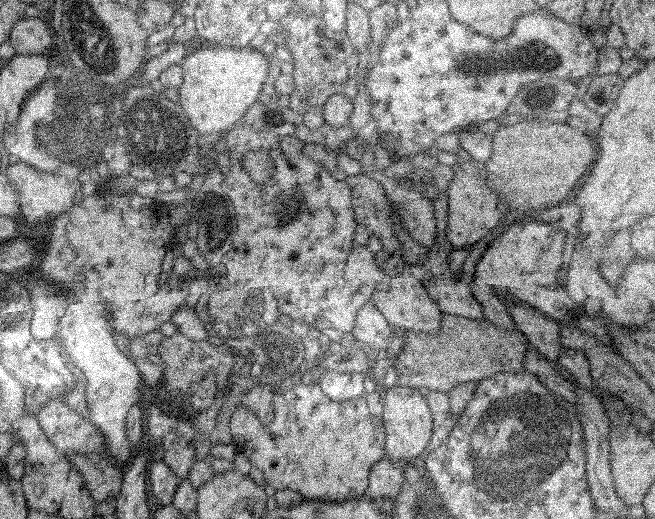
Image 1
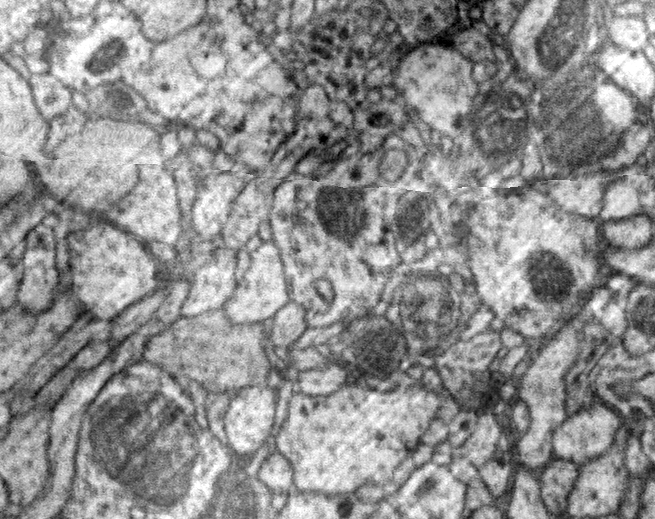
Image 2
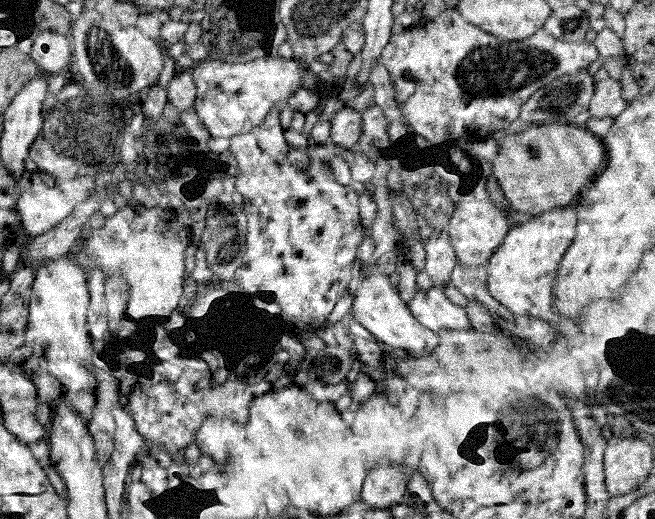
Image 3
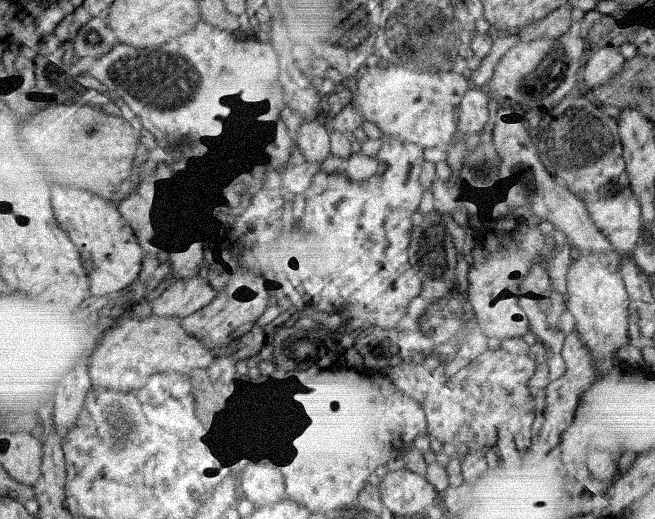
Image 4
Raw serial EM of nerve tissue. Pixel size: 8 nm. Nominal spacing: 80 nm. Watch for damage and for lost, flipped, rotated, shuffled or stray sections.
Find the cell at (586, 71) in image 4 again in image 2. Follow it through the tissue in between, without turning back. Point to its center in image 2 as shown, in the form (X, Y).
(629, 33)

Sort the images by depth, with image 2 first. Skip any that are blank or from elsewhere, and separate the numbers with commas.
2, 1, 3, 4

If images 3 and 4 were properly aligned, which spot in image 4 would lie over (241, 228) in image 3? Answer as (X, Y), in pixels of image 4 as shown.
(419, 237)

